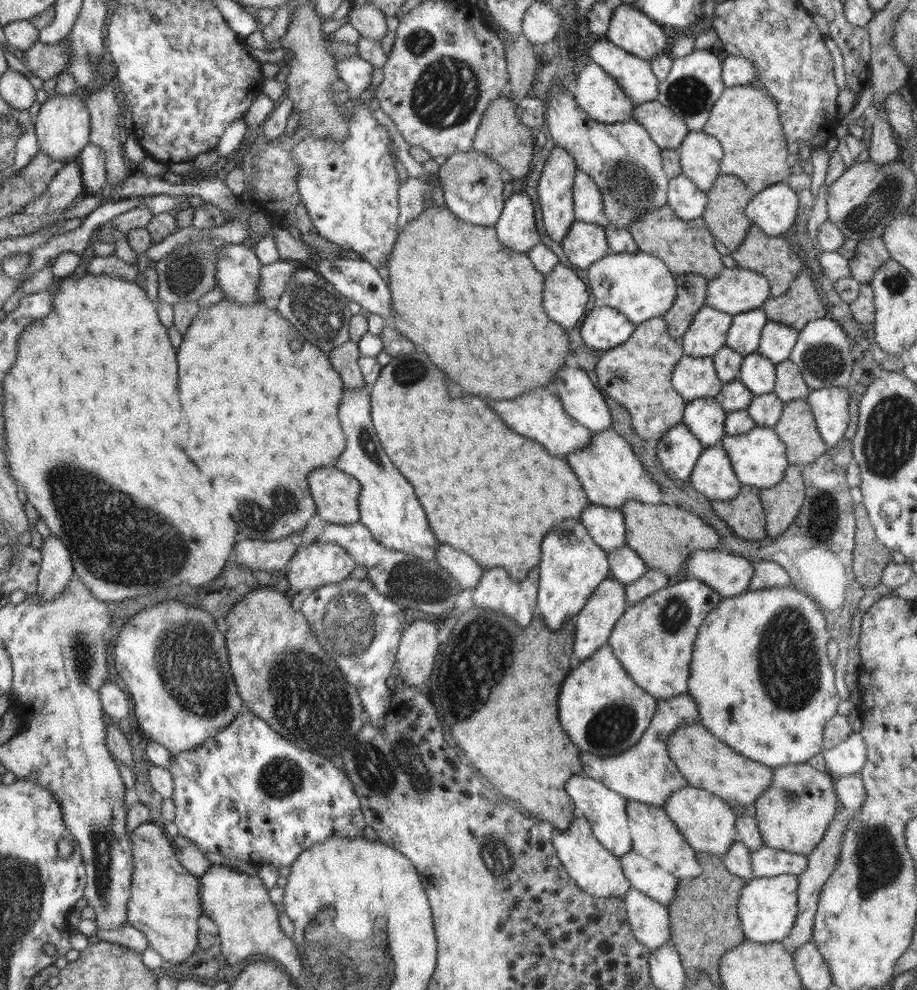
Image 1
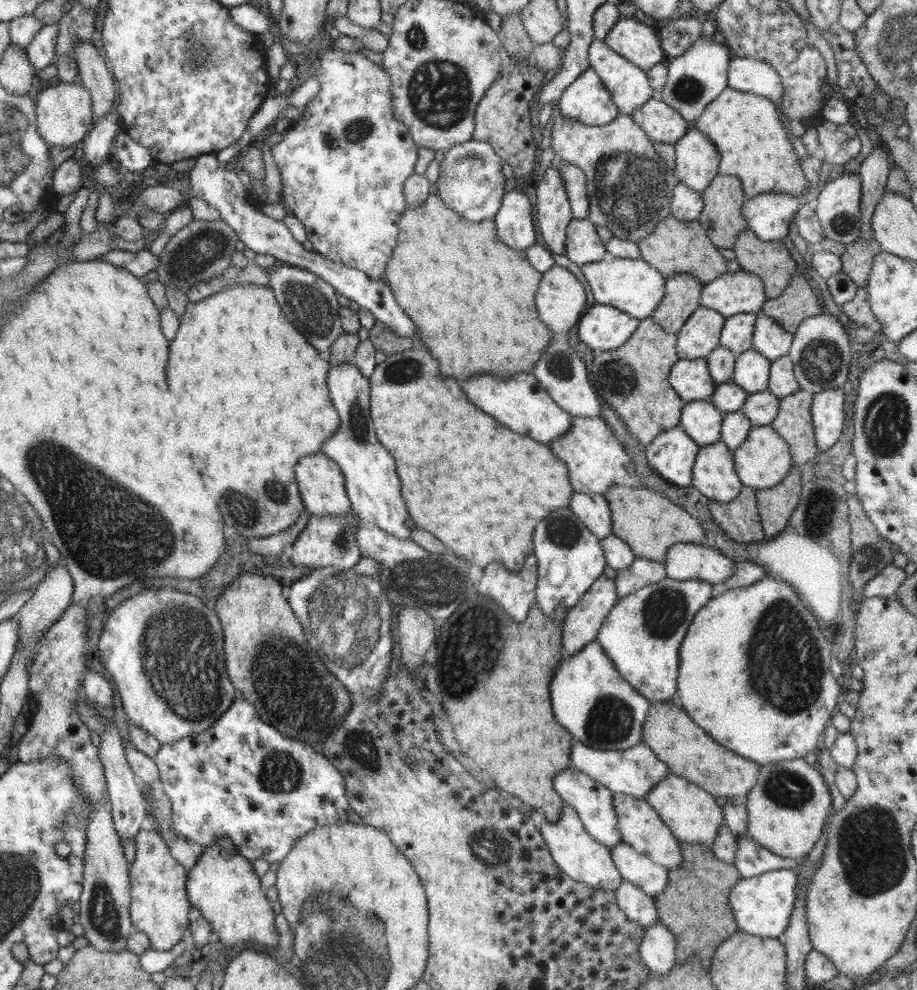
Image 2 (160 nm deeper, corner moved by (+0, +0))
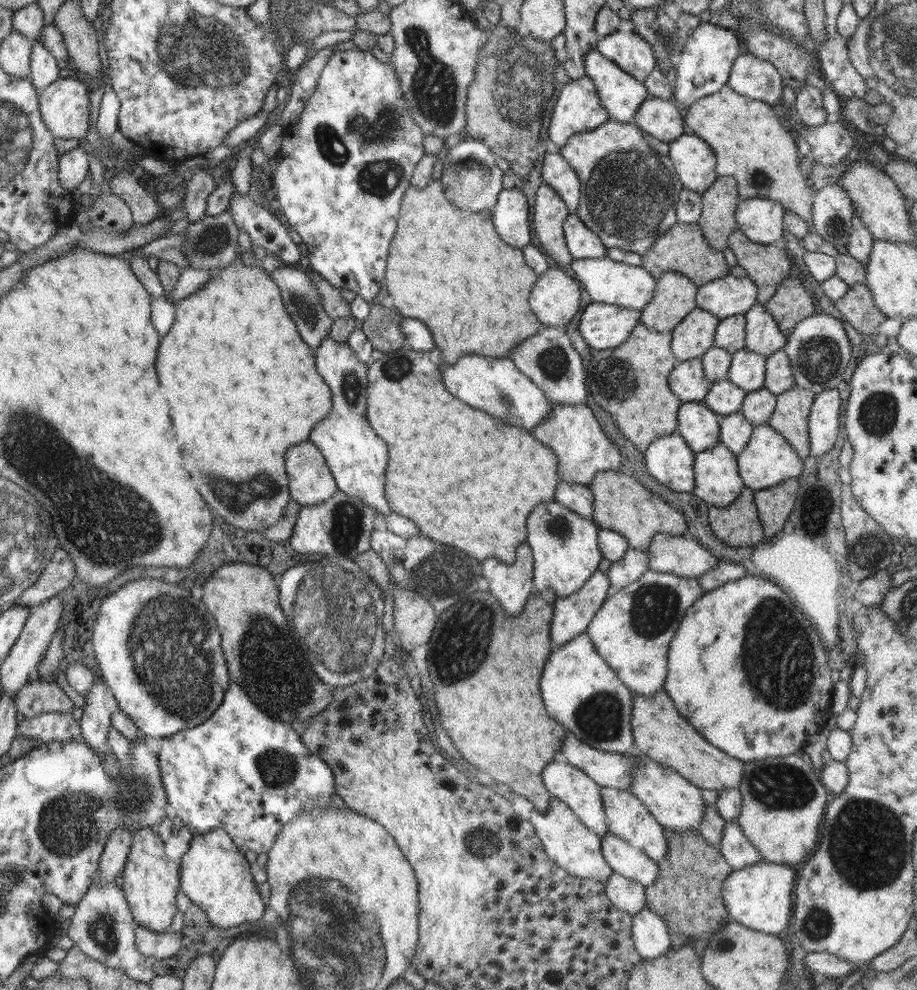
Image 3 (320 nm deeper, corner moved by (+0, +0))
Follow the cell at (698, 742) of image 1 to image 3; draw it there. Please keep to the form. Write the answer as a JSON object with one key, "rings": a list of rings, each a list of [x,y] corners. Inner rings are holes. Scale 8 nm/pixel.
{"rings":[[[662,689],[653,695],[633,692],[631,727],[639,753],[661,765],[674,769],[701,789],[722,790],[739,788],[744,763],[710,744],[674,707],[668,693]]]}

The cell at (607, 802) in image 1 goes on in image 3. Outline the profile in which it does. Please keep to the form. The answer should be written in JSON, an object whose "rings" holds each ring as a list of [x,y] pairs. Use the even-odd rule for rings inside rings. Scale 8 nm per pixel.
{"rings":[[[559,758],[549,762],[541,772],[541,777],[546,790],[552,797],[559,798],[572,809],[572,812],[600,838],[607,832],[606,815],[602,804],[600,786],[594,782],[585,772],[572,766],[570,763]]]}

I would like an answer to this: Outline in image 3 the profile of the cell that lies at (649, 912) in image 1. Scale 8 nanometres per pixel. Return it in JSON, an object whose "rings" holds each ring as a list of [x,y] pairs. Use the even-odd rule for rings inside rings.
{"rings":[[[612,873],[604,885],[606,896],[618,910],[634,916],[646,907],[645,888],[639,882]]]}

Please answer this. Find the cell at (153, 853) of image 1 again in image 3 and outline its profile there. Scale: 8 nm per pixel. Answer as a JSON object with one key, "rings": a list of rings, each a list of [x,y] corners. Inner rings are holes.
{"rings":[[[150,827],[133,832],[130,854],[121,872],[124,879],[122,889],[131,915],[140,926],[159,933],[170,930],[172,918],[176,914],[177,892],[181,885],[179,865],[168,858],[162,839]]]}

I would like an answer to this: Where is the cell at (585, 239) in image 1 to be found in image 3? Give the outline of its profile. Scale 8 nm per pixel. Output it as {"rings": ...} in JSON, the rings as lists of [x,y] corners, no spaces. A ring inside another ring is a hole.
{"rings":[[[574,213],[569,214],[563,225],[563,234],[569,253],[573,259],[606,257],[606,246],[590,231],[580,217]]]}

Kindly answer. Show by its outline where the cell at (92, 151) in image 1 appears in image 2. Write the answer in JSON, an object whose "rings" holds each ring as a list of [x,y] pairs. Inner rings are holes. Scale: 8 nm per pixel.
{"rings":[[[114,111],[106,113],[83,140],[83,155],[93,170],[112,155],[113,142],[118,134],[117,118],[118,114]]]}

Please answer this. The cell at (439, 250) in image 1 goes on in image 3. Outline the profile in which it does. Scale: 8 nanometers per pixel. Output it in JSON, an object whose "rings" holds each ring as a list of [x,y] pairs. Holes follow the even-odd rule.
{"rings":[[[432,180],[421,189],[410,185],[403,194],[398,228],[389,246],[385,282],[396,310],[428,327],[430,339],[440,350],[444,363],[450,366],[462,354],[509,358],[515,346],[536,334],[543,325],[529,305],[538,274],[526,264],[522,249],[511,247],[498,236],[490,211],[467,211],[454,206],[446,198],[440,180]]]}

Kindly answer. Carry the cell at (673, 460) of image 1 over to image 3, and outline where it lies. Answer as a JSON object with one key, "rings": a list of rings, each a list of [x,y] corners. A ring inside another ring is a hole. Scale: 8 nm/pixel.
{"rings":[[[680,433],[661,436],[643,452],[647,471],[670,490],[691,492],[695,487],[695,452],[690,450]]]}

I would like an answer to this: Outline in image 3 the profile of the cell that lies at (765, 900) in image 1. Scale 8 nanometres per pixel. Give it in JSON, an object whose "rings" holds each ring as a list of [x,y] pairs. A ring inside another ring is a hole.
{"rings":[[[760,861],[742,870],[733,870],[721,886],[723,903],[731,920],[761,933],[778,935],[789,925],[792,914],[792,894],[797,880],[797,868]]]}

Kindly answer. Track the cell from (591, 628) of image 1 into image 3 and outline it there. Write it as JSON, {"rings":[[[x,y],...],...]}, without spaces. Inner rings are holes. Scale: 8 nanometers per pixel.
{"rings":[[[596,571],[580,590],[568,598],[558,597],[551,622],[554,645],[566,645],[572,638],[586,633],[592,617],[602,608],[612,591],[608,575]]]}

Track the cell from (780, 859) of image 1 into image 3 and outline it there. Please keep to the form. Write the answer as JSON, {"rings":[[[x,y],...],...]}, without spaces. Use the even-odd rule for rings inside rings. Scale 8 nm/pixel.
{"rings":[[[737,821],[725,822],[719,852],[733,870],[742,870],[745,866],[764,861],[756,847],[744,836]]]}

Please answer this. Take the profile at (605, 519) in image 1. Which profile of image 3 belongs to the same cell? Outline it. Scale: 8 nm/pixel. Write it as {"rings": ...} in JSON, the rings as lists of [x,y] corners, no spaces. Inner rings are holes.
{"rings":[[[560,481],[555,488],[554,501],[562,503],[566,508],[573,510],[593,522],[594,495],[591,490],[578,483]]]}

